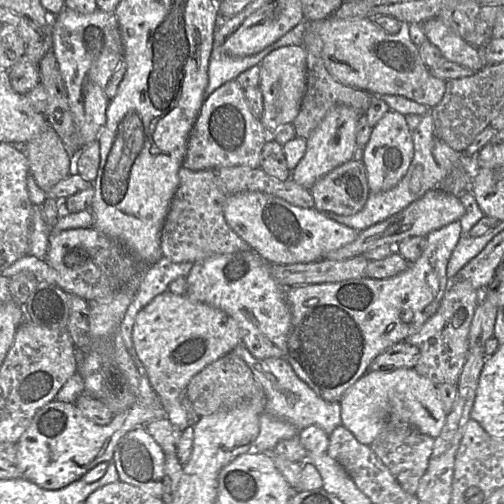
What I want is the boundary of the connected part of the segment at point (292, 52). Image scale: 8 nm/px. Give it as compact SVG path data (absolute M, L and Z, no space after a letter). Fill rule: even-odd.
M284 46L273 50L259 64L259 89L263 98L263 114L260 122L271 136L281 126L296 119L306 92L307 66L303 46Z

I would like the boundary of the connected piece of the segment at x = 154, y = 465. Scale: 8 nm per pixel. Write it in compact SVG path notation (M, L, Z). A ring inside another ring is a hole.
M137 427L126 433L115 448L110 463L115 465L119 481L136 486L147 494L162 498L163 479L165 471L165 453L158 443L146 430L146 427Z

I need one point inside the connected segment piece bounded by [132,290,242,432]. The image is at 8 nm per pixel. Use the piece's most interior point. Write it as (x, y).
(175, 337)

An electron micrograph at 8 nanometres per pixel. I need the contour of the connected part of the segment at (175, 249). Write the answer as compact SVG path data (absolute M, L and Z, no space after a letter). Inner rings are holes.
M181 165L178 177L179 187L171 201L160 237L162 255L176 263L194 263L216 255L252 250L248 243L228 226L224 217L225 202L234 194L261 192L279 197L300 208L315 206L307 188L291 178L286 181L276 180L260 168L234 166L192 171Z

